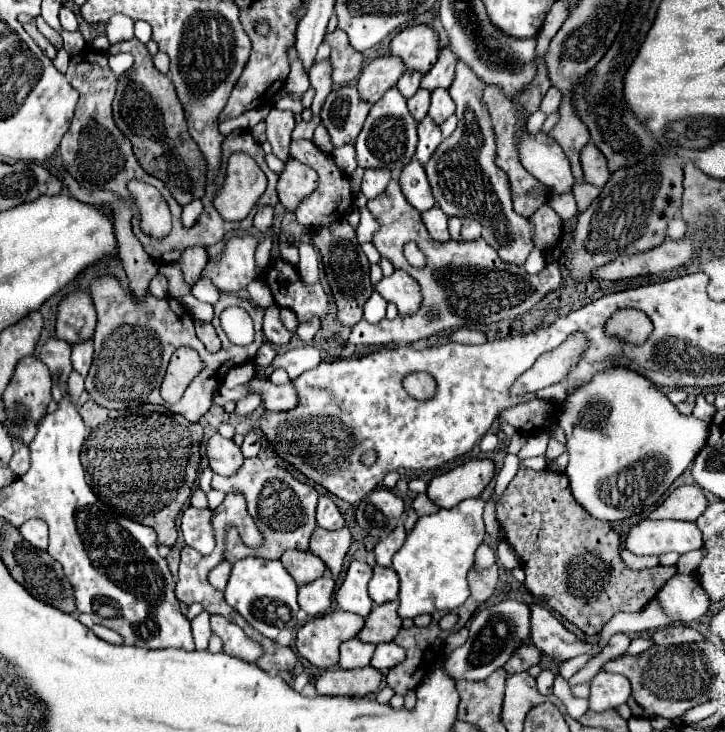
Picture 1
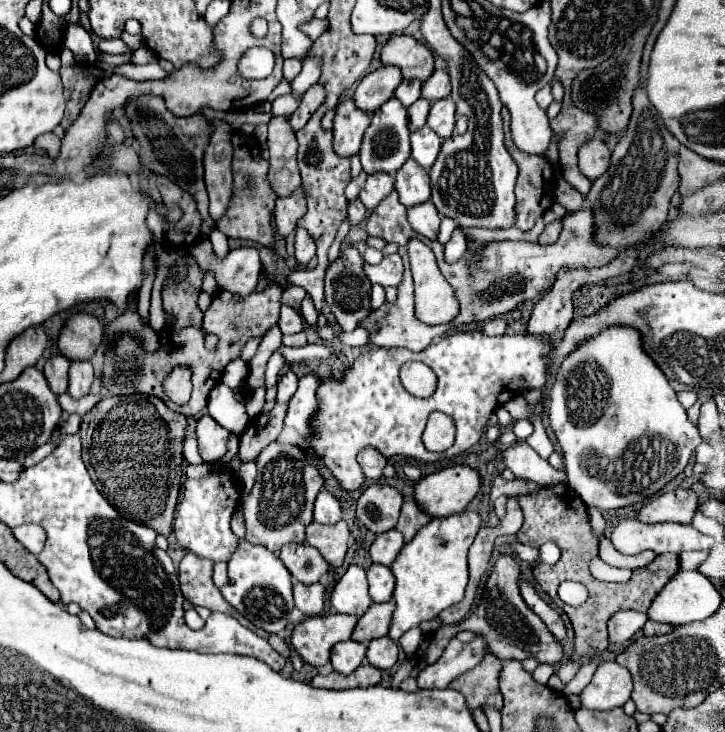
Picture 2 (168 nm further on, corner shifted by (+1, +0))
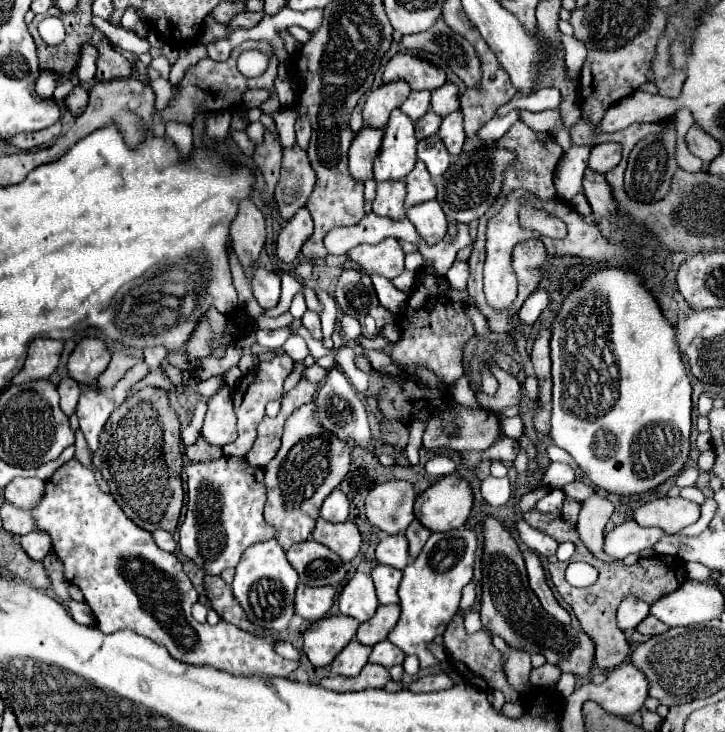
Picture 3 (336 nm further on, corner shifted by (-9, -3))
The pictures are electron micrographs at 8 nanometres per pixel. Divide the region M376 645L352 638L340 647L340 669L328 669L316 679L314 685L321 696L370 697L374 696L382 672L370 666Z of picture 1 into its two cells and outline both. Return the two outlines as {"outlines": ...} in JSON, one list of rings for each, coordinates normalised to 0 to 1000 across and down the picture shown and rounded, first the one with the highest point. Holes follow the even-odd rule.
{"outlines":[[[[486,872],[469,884],[469,914],[502,913],[510,908],[519,881]]],[[[514,910],[490,914],[452,914],[433,936],[443,951],[510,952],[516,951],[528,926]]]]}

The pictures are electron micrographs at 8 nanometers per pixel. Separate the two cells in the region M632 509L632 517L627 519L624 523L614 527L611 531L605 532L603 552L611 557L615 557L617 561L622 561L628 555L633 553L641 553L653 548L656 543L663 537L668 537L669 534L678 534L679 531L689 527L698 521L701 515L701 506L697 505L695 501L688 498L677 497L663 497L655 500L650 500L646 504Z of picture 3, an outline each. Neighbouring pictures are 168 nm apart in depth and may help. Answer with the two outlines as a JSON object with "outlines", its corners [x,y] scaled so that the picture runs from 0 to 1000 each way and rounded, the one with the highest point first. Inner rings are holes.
{"outlines":[[[[941,678],[897,683],[874,695],[872,706],[884,720],[909,721],[919,730],[935,730],[967,704],[967,691]]],[[[873,708],[834,727],[832,754],[851,766],[858,766],[866,758],[884,755],[901,749],[914,734],[921,734],[909,721],[884,720]]]]}

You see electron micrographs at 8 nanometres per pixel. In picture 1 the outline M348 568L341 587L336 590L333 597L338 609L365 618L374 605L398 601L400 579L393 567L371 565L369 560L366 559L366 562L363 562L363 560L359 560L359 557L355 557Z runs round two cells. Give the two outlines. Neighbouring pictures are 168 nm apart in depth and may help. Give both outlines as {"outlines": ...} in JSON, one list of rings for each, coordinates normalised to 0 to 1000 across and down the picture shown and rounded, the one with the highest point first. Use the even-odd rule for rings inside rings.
{"outlines":[[[[490,761],[480,776],[479,786],[459,817],[463,820],[466,832],[503,844],[516,829],[508,810],[514,772],[506,764],[505,768],[501,768],[501,765],[495,765],[495,761]]],[[[514,772],[514,784],[508,798],[509,816],[516,827],[549,821],[552,791],[542,775]]]]}

